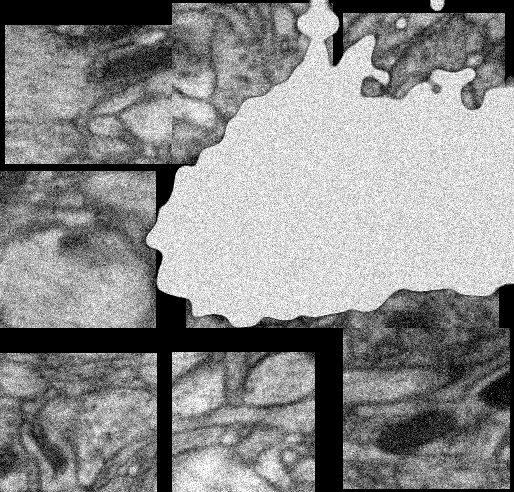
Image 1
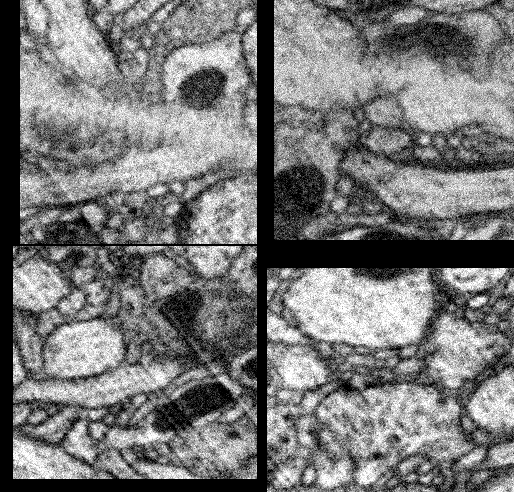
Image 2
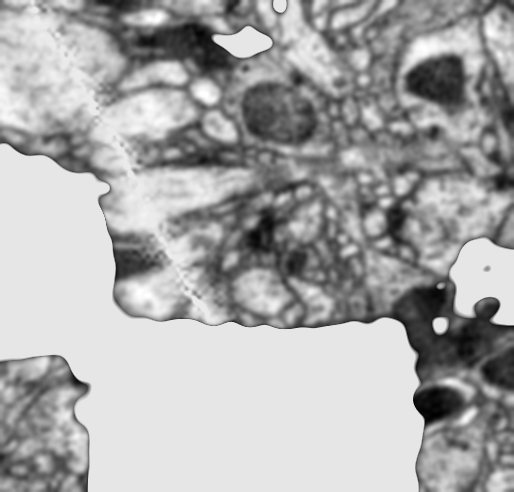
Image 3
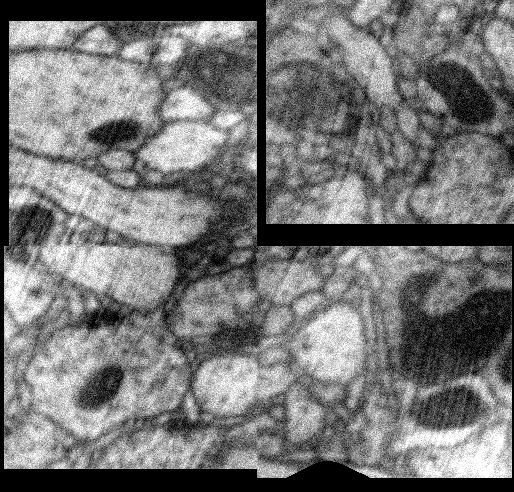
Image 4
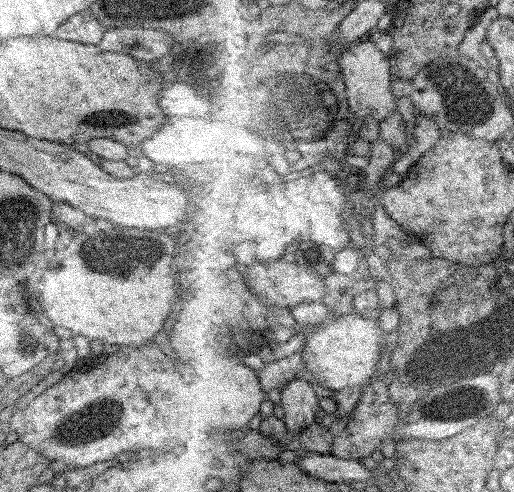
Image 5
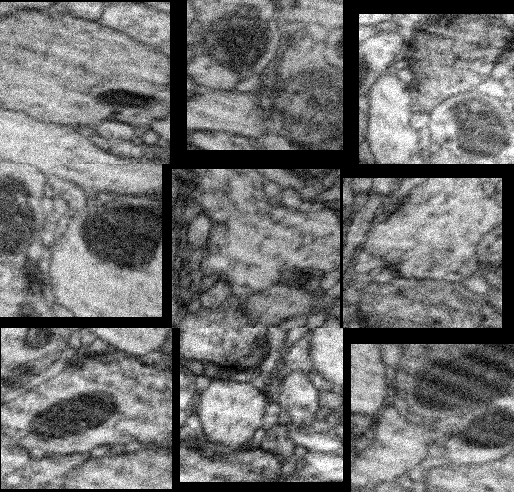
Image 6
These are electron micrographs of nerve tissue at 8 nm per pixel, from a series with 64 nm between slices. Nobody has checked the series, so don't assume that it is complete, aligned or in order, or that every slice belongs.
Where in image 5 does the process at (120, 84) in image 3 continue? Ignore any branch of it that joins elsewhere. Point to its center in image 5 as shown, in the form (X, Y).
(178, 101)

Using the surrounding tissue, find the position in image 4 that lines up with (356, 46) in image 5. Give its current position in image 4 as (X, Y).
(359, 40)

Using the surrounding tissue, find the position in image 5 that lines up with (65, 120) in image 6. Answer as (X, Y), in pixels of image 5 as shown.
(62, 139)

